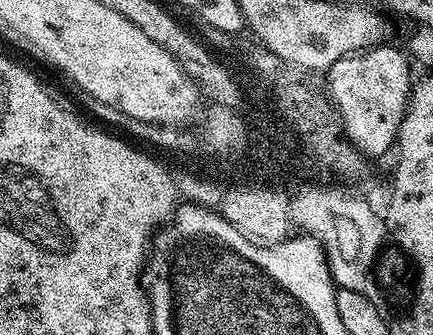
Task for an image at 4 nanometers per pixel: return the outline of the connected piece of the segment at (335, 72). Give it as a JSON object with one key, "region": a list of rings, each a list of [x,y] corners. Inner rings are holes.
{"region":[[[390,45],[368,47],[365,51],[341,57],[341,61],[334,63],[325,75],[331,92],[331,102],[335,104],[339,112],[339,120],[343,123],[344,135],[354,143],[355,150],[368,157],[383,155],[390,147],[392,150],[396,146],[399,138],[399,126],[411,98],[413,86],[411,67],[413,68],[413,63],[400,48],[399,51]]]}

